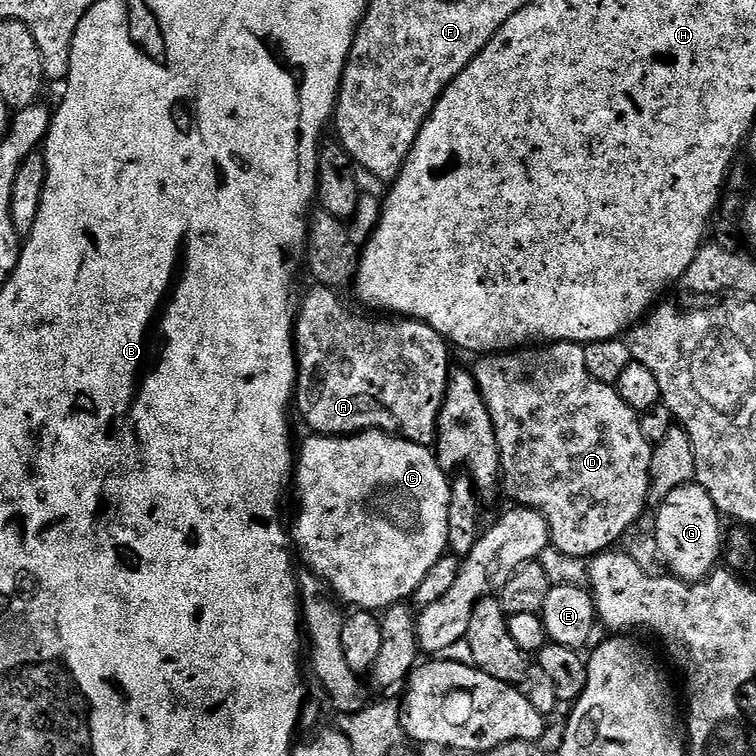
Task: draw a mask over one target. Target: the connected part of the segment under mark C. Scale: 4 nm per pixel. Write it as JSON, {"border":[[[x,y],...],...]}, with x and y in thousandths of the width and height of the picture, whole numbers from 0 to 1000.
{"border":[[[468,571],[463,577],[413,574],[409,578],[398,593],[396,589],[394,607],[389,614],[389,651],[392,646],[392,661],[397,665],[397,673],[392,677],[392,694],[388,698],[385,694],[384,709],[396,739],[398,735],[407,745],[403,747],[419,762],[426,763],[456,800],[467,799],[464,803],[471,807],[507,807],[517,799],[528,799],[549,790],[553,775],[558,775],[558,765],[563,765],[569,749],[574,749],[574,743],[583,741],[593,730],[593,671],[598,642],[594,626],[577,608],[575,597],[534,582],[529,577],[519,577],[513,571]]]}

